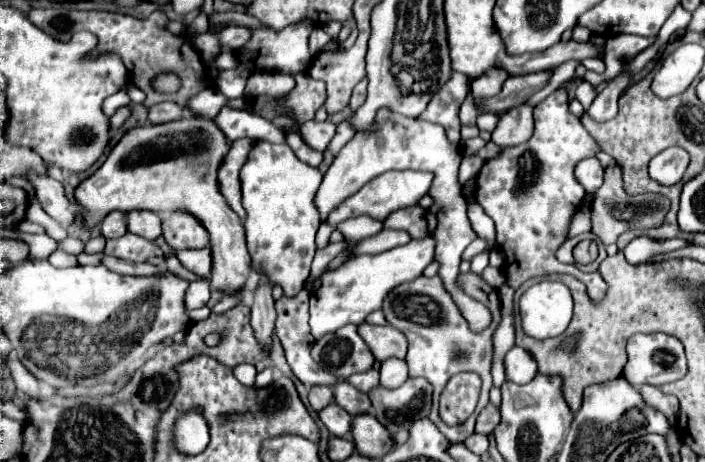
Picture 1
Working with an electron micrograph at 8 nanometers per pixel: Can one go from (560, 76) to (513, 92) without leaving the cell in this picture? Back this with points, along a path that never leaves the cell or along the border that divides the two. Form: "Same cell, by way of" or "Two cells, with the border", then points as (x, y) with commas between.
Two cells, with the border (525, 104), (525, 102), (532, 95), (536, 94), (538, 91), (546, 87), (554, 73), (554, 68)

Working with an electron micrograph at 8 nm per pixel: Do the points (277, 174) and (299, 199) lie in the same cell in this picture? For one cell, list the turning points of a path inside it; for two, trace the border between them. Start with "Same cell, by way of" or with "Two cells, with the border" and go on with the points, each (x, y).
Same cell, by way of (289, 189)

